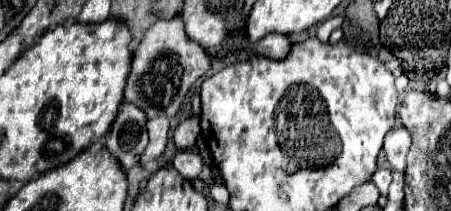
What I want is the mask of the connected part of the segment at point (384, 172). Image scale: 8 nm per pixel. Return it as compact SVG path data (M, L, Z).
M377 169L375 171L375 175L373 175L373 183L377 185L377 189L379 189L379 193L381 195L387 195L387 189L389 189L389 185L391 185L391 169Z

